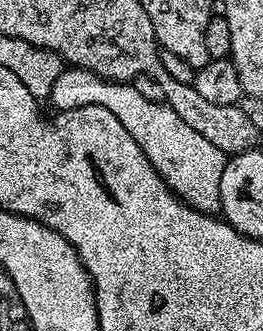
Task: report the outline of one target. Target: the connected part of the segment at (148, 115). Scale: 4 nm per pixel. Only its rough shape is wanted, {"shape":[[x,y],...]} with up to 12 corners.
{"shape":[[65,67],[56,112],[106,106],[188,207],[220,212],[226,154],[135,83]]}

